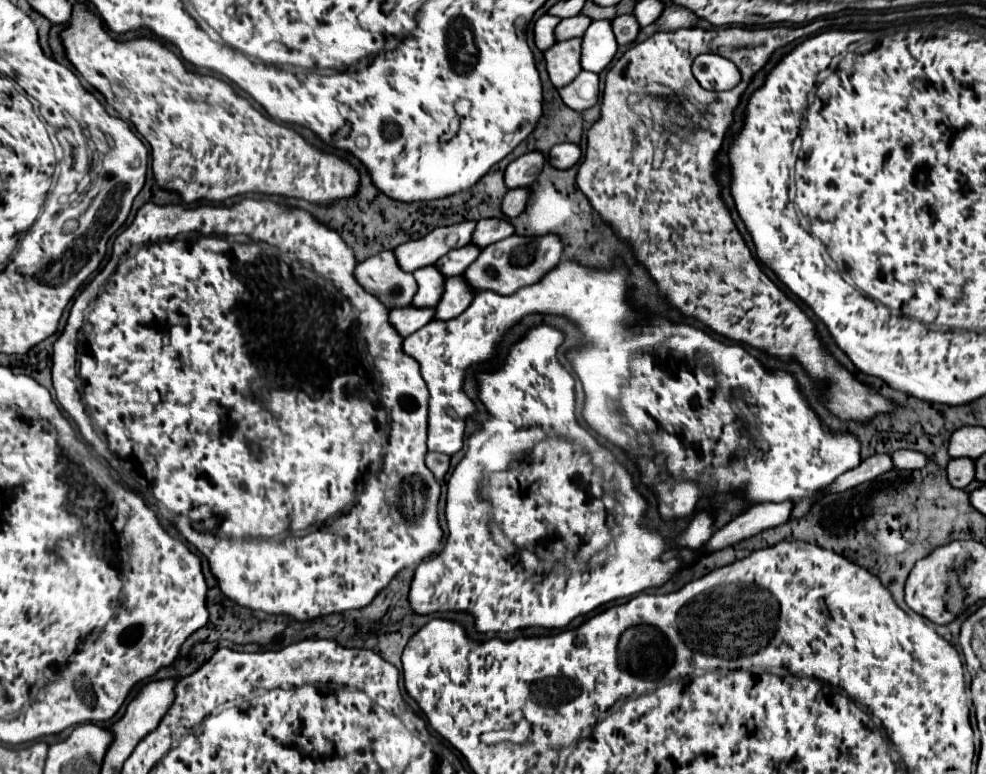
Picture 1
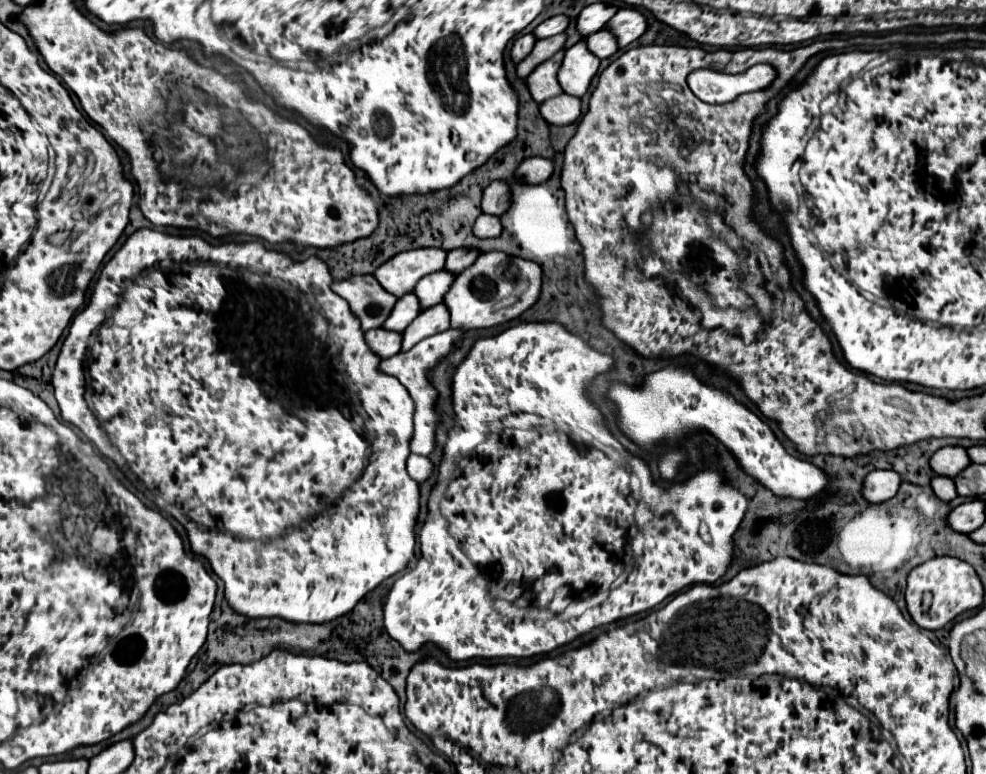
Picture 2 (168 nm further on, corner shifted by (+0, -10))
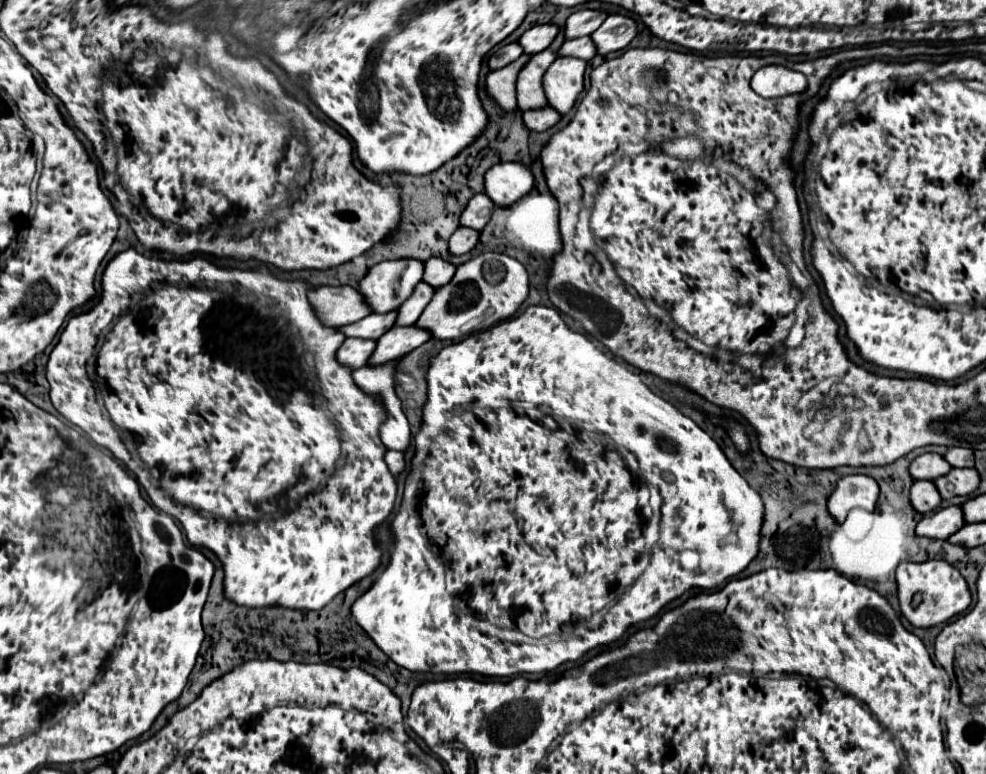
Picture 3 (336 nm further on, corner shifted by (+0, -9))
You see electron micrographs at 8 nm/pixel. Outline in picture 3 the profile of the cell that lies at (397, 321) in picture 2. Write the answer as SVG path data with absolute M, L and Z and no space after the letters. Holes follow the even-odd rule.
M384 313L384 315L368 315L358 323L350 323L340 327L338 331L344 333L346 337L360 337L360 339L378 339L382 333L386 333L394 325L394 313Z

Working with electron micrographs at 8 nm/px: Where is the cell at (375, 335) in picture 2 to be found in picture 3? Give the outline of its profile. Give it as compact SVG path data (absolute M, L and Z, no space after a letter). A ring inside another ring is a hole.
M346 339L338 353L336 353L336 361L342 367L350 367L350 369L360 369L366 365L366 357L370 357L370 353L374 351L374 343L366 341L366 339Z

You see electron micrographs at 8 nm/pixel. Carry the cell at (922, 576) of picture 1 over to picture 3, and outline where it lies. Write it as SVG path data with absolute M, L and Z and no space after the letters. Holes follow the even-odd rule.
M946 561L902 563L896 569L896 583L898 583L900 611L914 627L934 627L966 611L970 605L970 591L966 589L968 585L964 577L958 573L958 569L954 569ZM918 597L920 597L920 603L916 603Z

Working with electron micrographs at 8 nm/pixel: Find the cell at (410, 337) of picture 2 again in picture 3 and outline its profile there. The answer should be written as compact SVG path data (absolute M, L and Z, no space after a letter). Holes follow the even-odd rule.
M410 325L406 329L390 329L386 331L380 339L376 339L376 349L368 359L368 365L384 365L390 361L398 361L400 357L408 355L410 351L414 351L416 347L420 347L422 343L426 343L430 339L430 335L426 335L426 331Z

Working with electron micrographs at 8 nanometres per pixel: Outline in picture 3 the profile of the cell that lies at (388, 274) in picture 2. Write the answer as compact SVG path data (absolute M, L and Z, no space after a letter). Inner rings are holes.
M414 259L384 261L374 265L360 281L358 293L372 313L396 311L422 281L422 263Z

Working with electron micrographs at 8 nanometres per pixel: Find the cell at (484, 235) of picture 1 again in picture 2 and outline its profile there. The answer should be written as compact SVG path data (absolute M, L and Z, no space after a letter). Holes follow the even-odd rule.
M458 248L458 250L450 250L444 268L446 270L454 270L454 274L460 274L468 266L472 266L472 262L476 262L478 256L480 256L478 248Z

